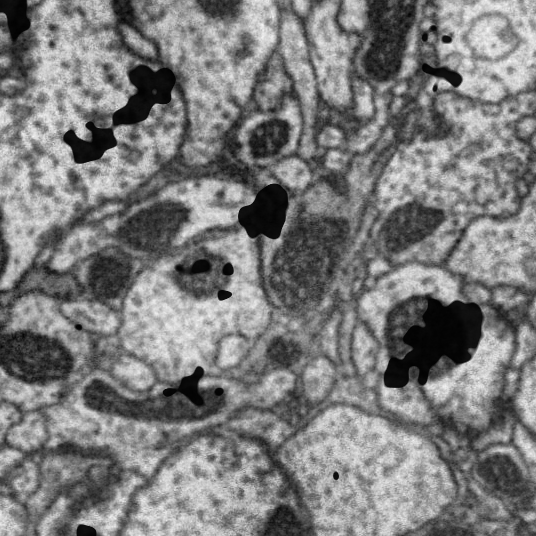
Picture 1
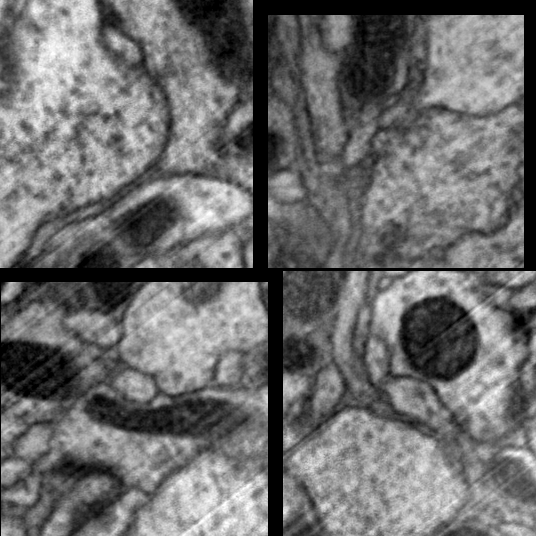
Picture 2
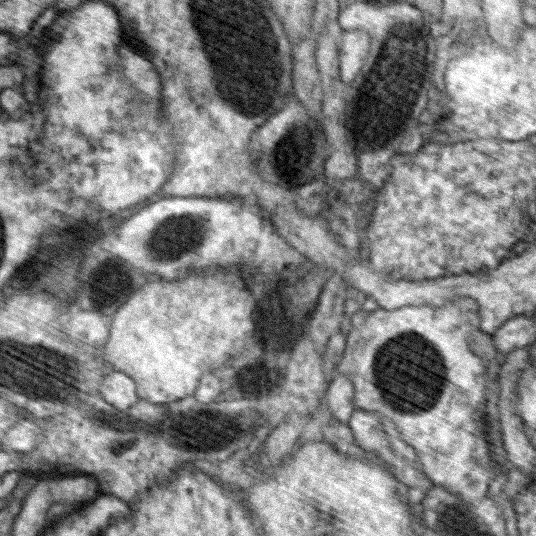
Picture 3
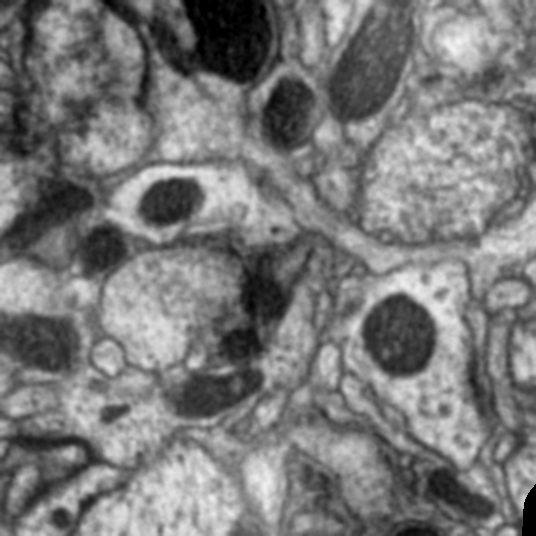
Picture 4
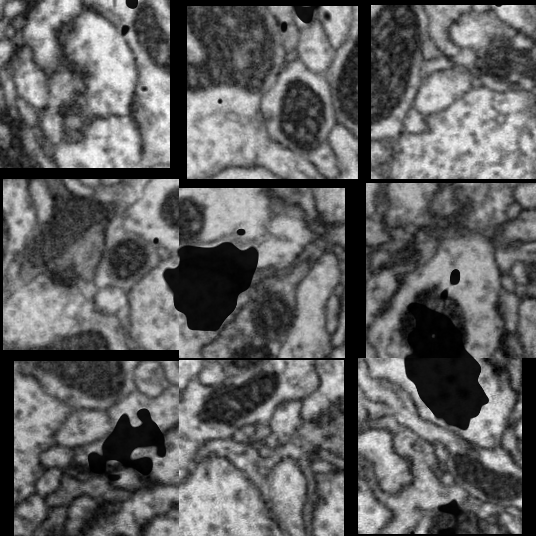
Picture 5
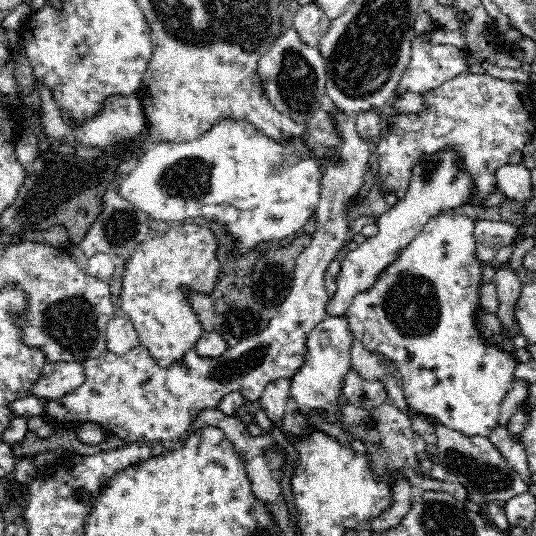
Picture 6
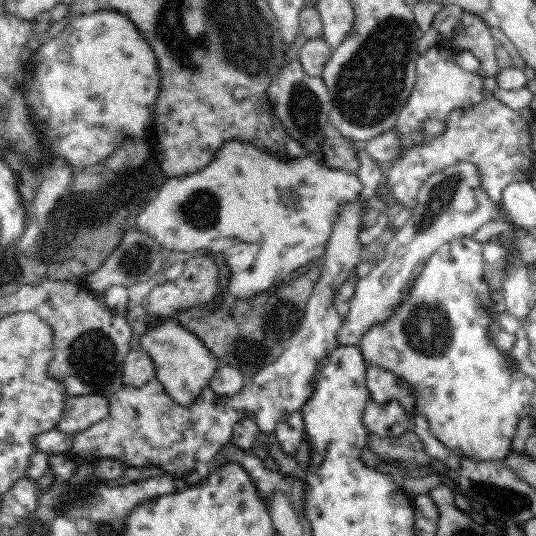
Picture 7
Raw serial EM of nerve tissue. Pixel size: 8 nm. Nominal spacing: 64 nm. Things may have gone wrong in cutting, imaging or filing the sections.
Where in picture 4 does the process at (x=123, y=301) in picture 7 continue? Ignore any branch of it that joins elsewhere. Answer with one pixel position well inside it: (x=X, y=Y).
(x=82, y=292)

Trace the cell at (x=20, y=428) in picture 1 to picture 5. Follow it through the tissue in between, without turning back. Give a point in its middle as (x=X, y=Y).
(x=83, y=427)

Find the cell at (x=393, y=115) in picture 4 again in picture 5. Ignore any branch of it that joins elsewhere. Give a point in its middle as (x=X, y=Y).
(x=415, y=122)

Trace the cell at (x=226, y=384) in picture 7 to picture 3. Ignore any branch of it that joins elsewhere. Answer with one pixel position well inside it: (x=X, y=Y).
(x=210, y=387)

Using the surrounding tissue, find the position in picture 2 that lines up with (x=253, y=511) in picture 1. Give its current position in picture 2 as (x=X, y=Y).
(x=253, y=525)

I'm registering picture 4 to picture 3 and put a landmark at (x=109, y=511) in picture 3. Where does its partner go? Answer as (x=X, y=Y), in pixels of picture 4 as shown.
(x=100, y=477)

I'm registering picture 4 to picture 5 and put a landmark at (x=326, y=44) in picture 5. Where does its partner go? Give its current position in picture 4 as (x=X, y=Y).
(x=322, y=41)

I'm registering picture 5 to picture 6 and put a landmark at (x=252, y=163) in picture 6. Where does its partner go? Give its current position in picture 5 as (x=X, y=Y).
(x=244, y=201)

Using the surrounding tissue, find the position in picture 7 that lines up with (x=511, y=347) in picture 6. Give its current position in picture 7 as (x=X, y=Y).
(x=527, y=368)

